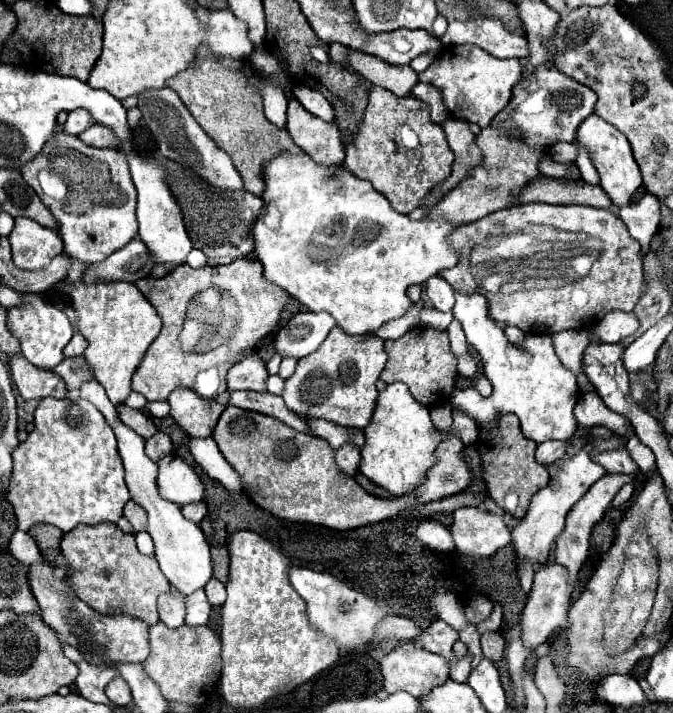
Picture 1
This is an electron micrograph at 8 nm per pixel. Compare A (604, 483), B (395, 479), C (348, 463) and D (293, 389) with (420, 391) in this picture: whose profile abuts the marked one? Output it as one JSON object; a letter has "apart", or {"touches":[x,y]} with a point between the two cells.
{"A":"apart","B":{"touches":[410,392]},"C":"apart","D":{"touches":[386,361]}}

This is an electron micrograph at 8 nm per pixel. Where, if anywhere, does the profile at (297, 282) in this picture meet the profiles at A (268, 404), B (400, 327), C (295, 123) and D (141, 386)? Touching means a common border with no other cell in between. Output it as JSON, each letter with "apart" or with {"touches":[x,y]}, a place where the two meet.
{"A":"apart","B":{"touches":[390,319]},"C":{"touches":[320,163]},"D":{"touches":[272,281]}}

